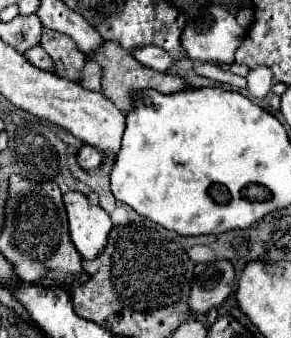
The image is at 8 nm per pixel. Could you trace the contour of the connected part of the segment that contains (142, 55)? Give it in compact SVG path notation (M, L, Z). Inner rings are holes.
M135 47L131 53L141 65L145 65L149 69L155 69L155 71L167 71L169 65L173 63L169 53L165 53L159 47Z

